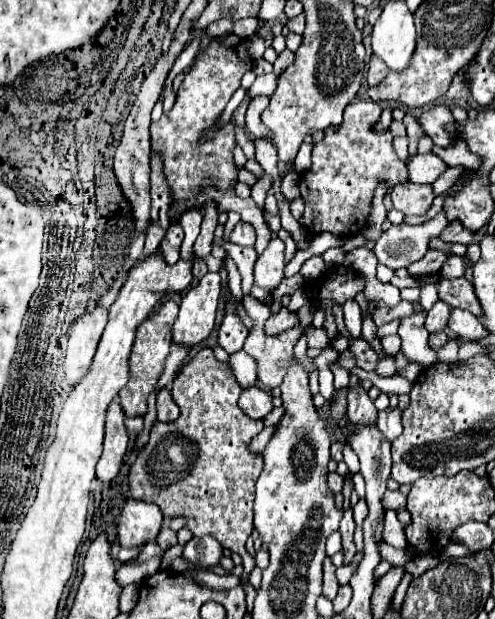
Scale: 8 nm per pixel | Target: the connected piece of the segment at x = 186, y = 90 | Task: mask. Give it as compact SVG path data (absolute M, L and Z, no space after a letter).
M235 34L215 38L211 46L197 56L195 66L185 74L185 80L177 90L177 100L173 108L157 120L157 126L151 126L151 152L161 154L163 158L163 174L173 198L169 206L171 224L177 224L181 214L191 208L199 210L205 216L203 206L213 200L219 214L235 210L239 212L241 220L249 222L255 228L259 236L259 242L255 242L255 250L257 254L261 254L271 240L271 232L263 220L263 212L255 208L253 198L241 200L233 192L237 182L237 168L233 164L236 140L232 123L220 128L213 138L202 139L203 134L217 124L233 92L239 88L241 76L251 68L253 60L247 52L247 42L243 38L237 38Z

